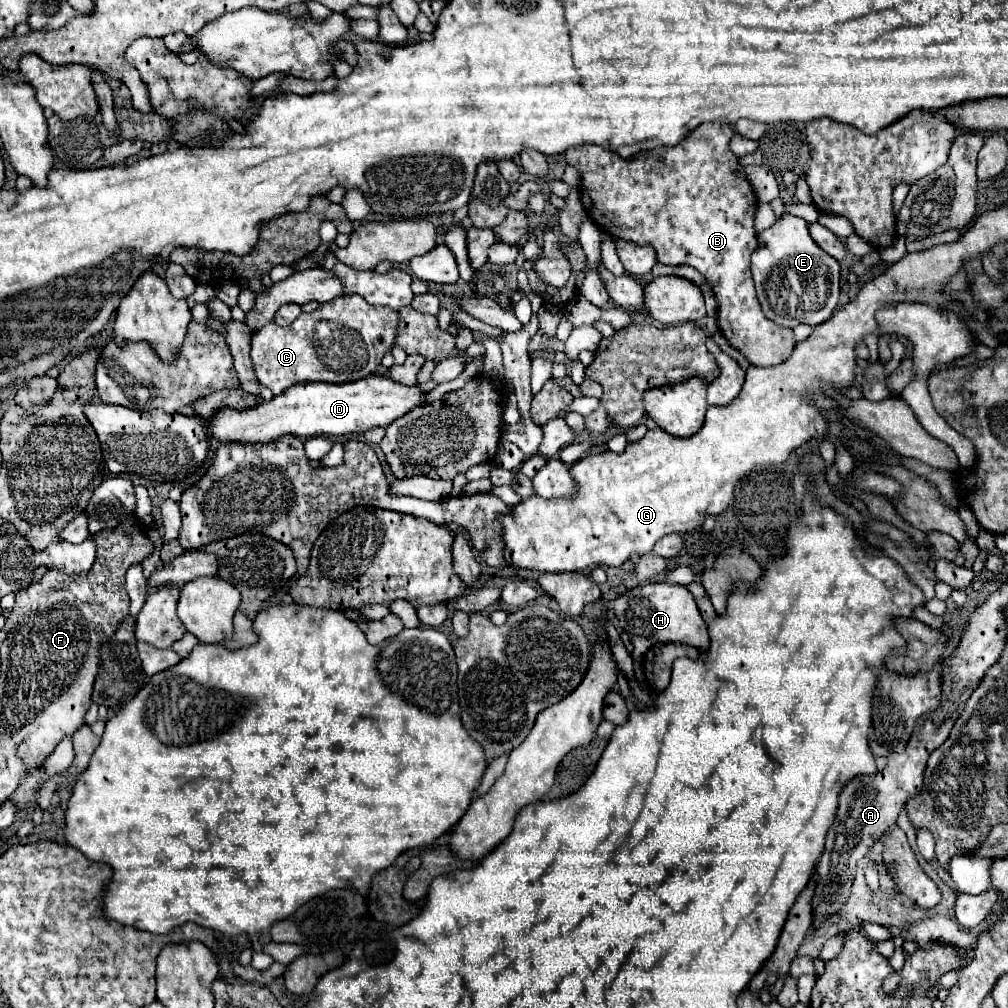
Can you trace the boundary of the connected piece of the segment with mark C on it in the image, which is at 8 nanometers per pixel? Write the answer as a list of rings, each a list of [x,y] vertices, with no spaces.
[[[360,295],[336,297],[336,301],[328,301],[312,313],[300,313],[288,327],[270,321],[264,329],[254,331],[250,347],[254,373],[274,395],[280,395],[302,381],[358,381],[372,375],[384,353],[392,349],[396,325],[398,313],[388,307],[372,307]]]

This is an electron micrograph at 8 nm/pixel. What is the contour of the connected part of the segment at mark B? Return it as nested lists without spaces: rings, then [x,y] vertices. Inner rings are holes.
[[[702,123],[698,125],[692,133],[688,133],[684,137],[684,141],[680,141],[678,145],[672,145],[672,147],[656,147],[656,149],[650,149],[650,151],[640,151],[636,153],[634,157],[630,159],[624,159],[620,157],[618,153],[614,151],[608,151],[604,147],[598,147],[598,145],[590,145],[590,143],[584,143],[584,145],[578,145],[578,147],[572,147],[566,151],[566,161],[568,165],[574,165],[580,173],[582,173],[582,183],[580,183],[580,197],[582,197],[582,205],[586,207],[588,215],[592,217],[592,221],[604,229],[606,233],[610,233],[612,237],[622,237],[626,241],[632,241],[632,243],[638,243],[638,245],[650,245],[654,247],[656,251],[656,257],[660,263],[664,265],[690,265],[694,269],[698,269],[706,279],[708,283],[712,285],[712,291],[716,293],[716,299],[718,299],[718,325],[720,325],[720,333],[728,339],[728,343],[738,349],[752,365],[760,365],[760,367],[768,367],[768,365],[776,365],[776,363],[782,363],[794,349],[796,341],[794,341],[794,335],[792,335],[792,329],[786,329],[786,327],[780,327],[776,325],[774,321],[768,321],[760,309],[760,303],[756,299],[756,293],[754,293],[754,281],[752,281],[752,275],[750,275],[750,253],[756,249],[756,233],[754,233],[754,213],[756,213],[756,197],[752,193],[752,187],[750,183],[744,179],[744,177],[738,177],[736,175],[736,167],[738,167],[738,157],[728,149],[728,141],[730,137],[734,135],[732,127],[730,125],[724,125],[724,123]]]

